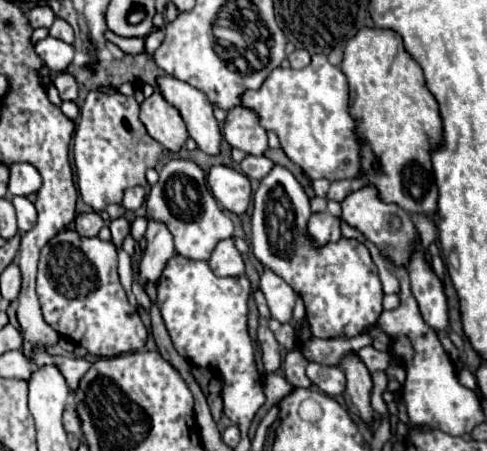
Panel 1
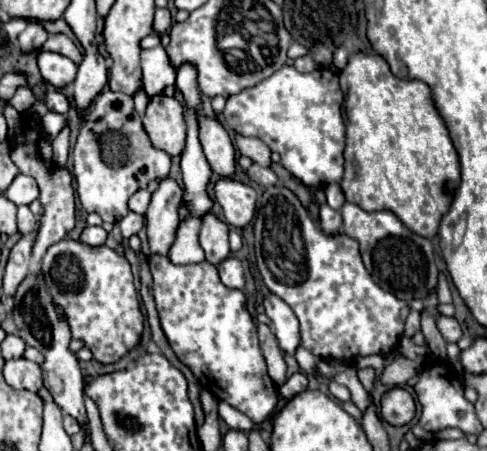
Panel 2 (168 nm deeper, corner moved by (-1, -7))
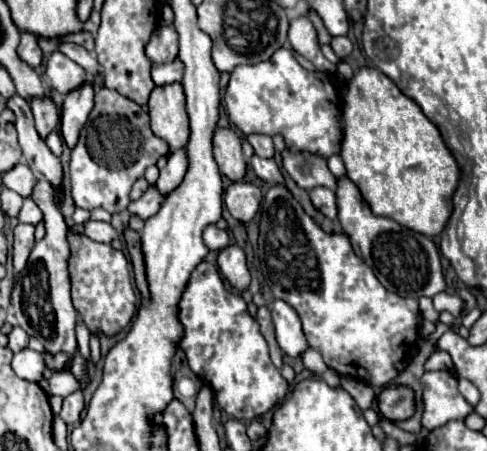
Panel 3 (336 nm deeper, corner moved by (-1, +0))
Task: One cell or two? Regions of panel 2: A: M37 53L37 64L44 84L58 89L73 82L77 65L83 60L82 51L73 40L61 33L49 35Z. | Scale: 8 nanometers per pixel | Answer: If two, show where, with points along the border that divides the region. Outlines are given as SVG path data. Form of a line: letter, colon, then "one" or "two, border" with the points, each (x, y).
A: two, border (40, 50), (45, 49), (62, 53), (77, 64)

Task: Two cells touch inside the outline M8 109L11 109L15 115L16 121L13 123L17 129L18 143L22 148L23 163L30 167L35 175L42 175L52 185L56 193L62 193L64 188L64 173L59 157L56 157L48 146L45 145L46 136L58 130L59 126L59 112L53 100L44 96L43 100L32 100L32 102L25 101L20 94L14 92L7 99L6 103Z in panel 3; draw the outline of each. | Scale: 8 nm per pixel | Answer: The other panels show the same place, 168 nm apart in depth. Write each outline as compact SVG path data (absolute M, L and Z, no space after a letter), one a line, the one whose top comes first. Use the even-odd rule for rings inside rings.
M14 92L7 99L8 109L15 115L13 123L17 129L18 143L22 148L23 163L30 167L35 175L42 175L52 185L56 193L64 188L64 173L59 157L56 157L45 140L41 140L33 124L33 113L28 101Z
M44 96L43 100L32 100L29 105L33 113L34 128L41 140L45 140L50 132L58 130L59 112L55 103L50 97Z

